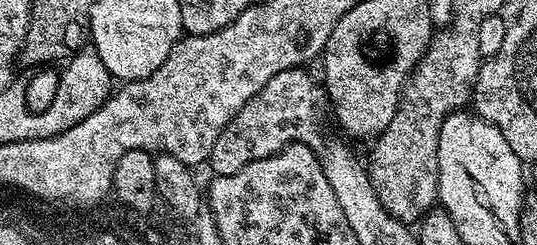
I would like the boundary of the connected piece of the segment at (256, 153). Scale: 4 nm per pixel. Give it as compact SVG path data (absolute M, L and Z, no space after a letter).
M301 67L273 74L273 78L269 78L269 82L265 82L265 86L261 86L245 106L241 106L225 130L221 130L217 142L213 142L209 168L215 176L237 174L237 170L249 166L249 162L269 158L289 144L318 145L323 119L329 116L329 104L320 81L316 77L315 81L307 71L306 67Z

